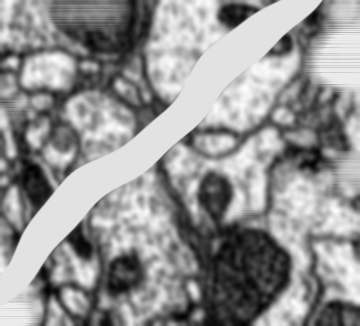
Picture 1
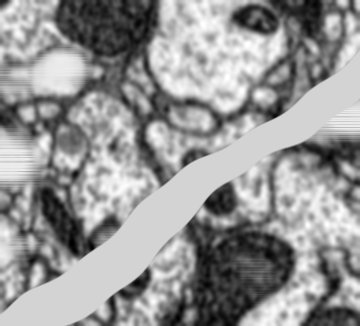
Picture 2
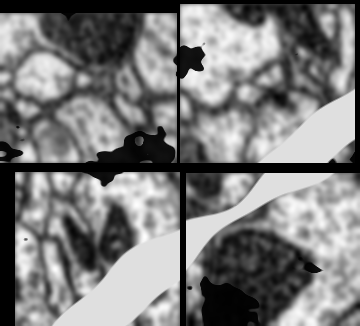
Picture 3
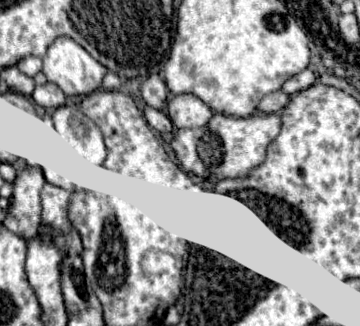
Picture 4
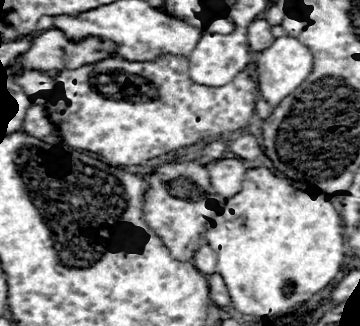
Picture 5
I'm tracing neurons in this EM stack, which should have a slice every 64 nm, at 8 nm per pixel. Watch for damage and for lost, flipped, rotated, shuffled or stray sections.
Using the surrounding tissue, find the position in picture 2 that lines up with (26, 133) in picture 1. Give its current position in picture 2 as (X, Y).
(37, 142)

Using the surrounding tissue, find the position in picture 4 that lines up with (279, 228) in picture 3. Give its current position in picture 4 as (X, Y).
(275, 189)

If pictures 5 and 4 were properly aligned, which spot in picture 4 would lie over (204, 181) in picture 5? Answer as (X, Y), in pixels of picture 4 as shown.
(195, 129)

